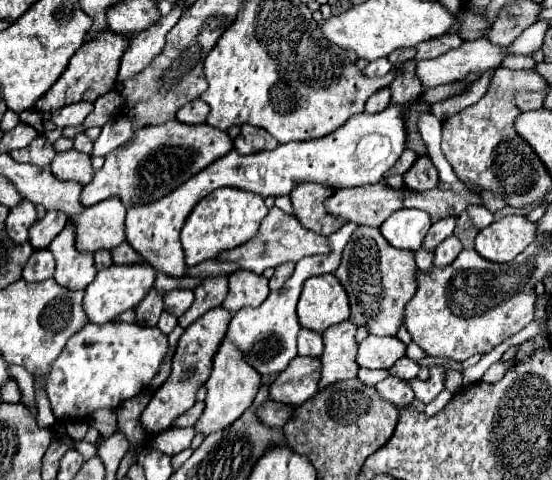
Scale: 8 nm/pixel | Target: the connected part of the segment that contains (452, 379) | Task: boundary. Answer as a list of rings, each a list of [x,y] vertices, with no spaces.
[[[448,370],[445,377],[445,387],[455,394],[462,387],[462,373],[456,370]]]

